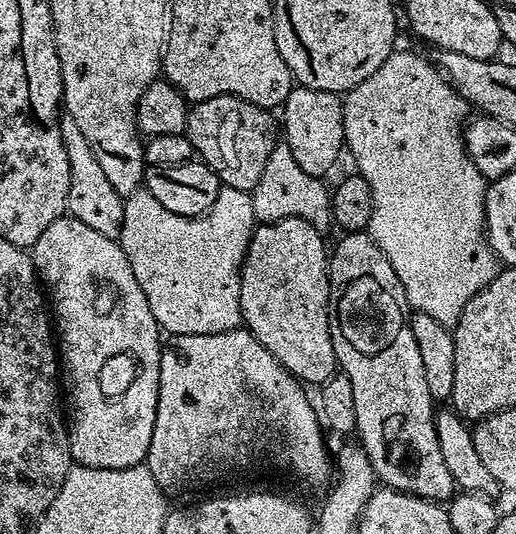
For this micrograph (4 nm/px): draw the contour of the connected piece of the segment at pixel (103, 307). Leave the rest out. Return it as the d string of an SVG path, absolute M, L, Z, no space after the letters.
M63 216L35 240L31 257L36 277L47 291L51 318L59 335L59 374L67 403L69 455L76 465L87 468L126 470L142 465L151 448L151 432L155 432L163 338L120 241L95 232L77 218Z

